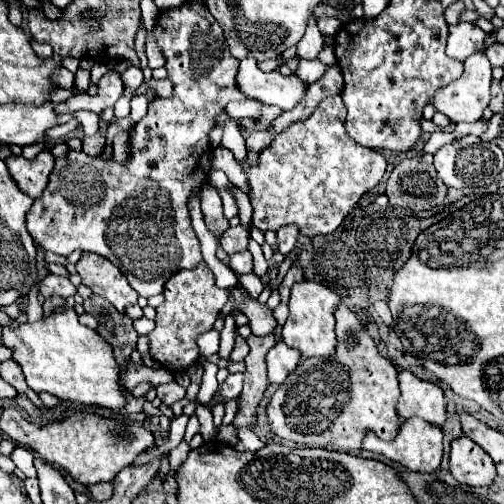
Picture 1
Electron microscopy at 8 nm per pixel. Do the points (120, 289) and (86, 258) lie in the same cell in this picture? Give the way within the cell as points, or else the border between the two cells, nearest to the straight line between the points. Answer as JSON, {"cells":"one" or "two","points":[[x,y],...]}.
{"cells":"one","points":[[98,278]]}

